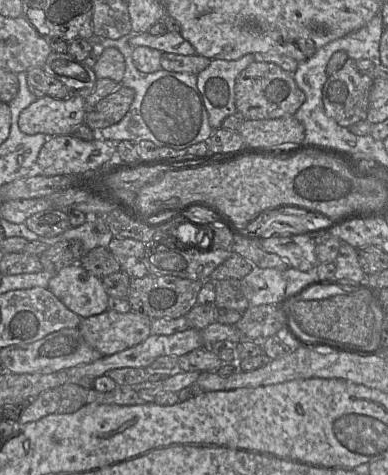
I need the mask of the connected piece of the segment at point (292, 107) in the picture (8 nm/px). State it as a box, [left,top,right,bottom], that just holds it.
[235,62,305,120]

